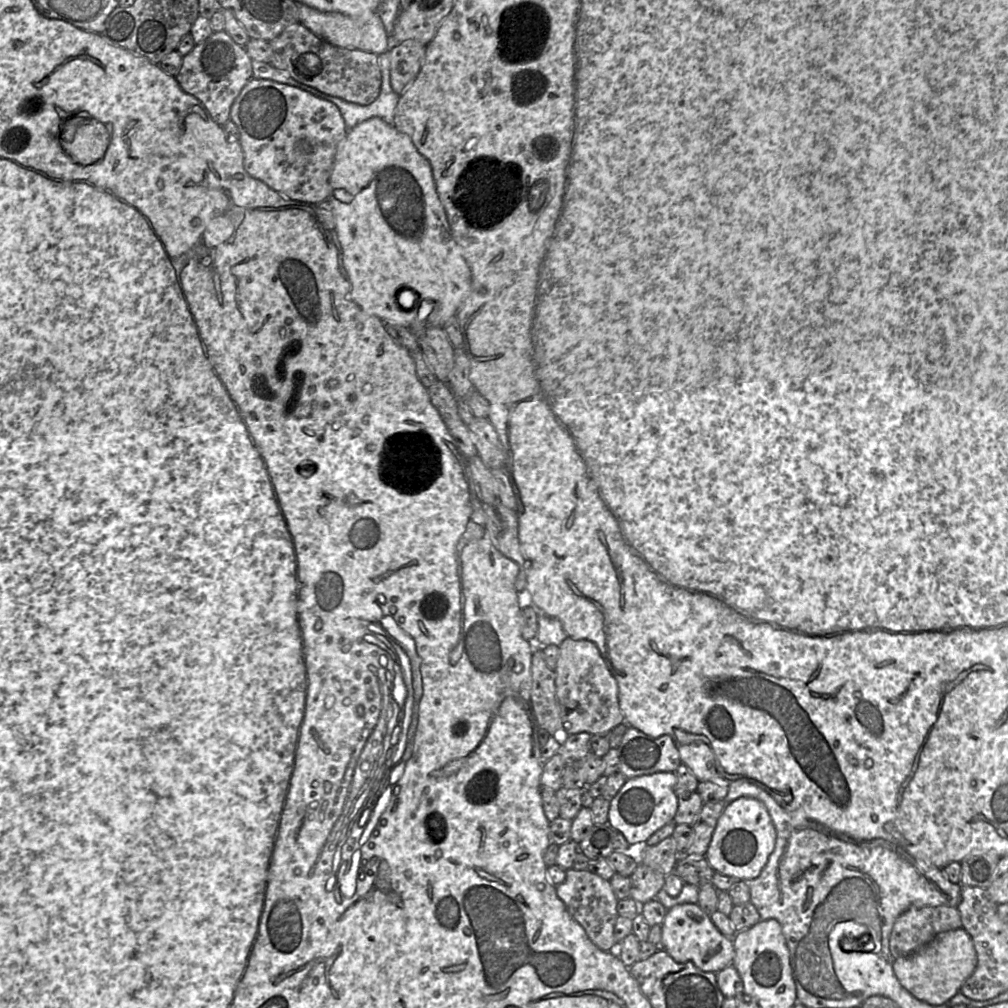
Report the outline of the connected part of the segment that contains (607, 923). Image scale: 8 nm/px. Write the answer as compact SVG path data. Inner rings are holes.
M569 869L563 883L555 887L556 895L562 902L571 918L585 931L591 942L601 951L616 951L614 925L618 917L617 902L619 901L610 885L598 875L588 871Z

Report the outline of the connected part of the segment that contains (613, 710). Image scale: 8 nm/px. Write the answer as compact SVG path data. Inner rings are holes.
M567 637L559 645L555 686L562 712L563 734L586 732L592 736L604 736L616 726L625 723L619 702L617 681L594 643L585 639Z

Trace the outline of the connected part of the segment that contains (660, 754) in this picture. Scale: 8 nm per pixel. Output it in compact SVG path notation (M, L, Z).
M628 726L620 745L619 772L627 779L656 772L676 772L682 764L678 748L669 735L651 737Z

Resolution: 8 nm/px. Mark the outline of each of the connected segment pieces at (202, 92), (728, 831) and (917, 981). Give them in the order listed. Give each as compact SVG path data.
M225 31L213 32L183 56L179 73L175 76L181 89L196 98L218 125L230 119L231 107L242 88L253 78L252 59L246 48L238 45Z
M739 797L725 804L705 857L715 872L739 881L751 881L761 873L775 845L776 829L765 804L755 798Z
M958 928L936 935L915 952L893 962L893 971L900 984L916 999L930 1005L947 1004L960 991L975 970L977 954L970 935Z

